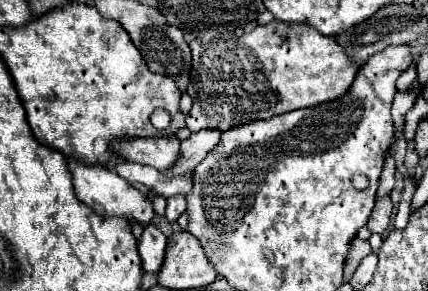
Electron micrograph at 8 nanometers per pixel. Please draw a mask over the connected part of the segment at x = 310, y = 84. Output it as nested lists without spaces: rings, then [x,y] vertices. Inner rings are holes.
[[[280,20],[256,26],[240,38],[232,32],[206,32],[206,36],[198,36],[190,48],[192,72],[188,94],[194,102],[186,116],[190,132],[202,128],[228,130],[336,100],[350,90],[362,68],[346,54],[336,38],[322,36],[316,28],[290,28],[290,24],[282,24]]]

